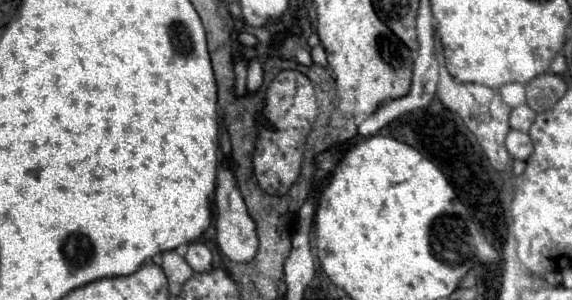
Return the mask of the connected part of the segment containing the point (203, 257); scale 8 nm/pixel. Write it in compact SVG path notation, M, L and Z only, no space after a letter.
M194 242L188 246L186 262L192 266L194 272L210 272L212 270L212 252L208 250L208 246Z

